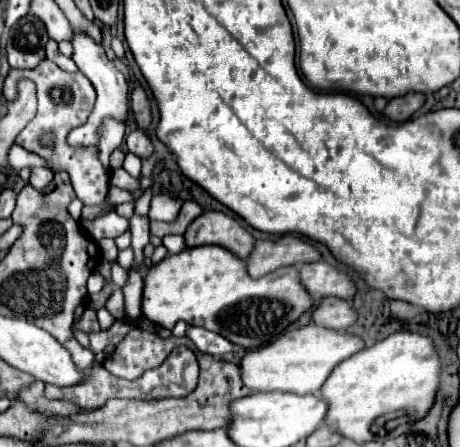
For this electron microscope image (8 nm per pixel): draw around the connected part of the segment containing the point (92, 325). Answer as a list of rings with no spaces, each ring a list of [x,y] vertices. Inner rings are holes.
[[[87,307],[83,317],[81,317],[81,323],[75,325],[77,329],[83,329],[85,333],[97,333],[101,327],[99,327],[99,321],[95,317],[95,309],[93,307]]]

